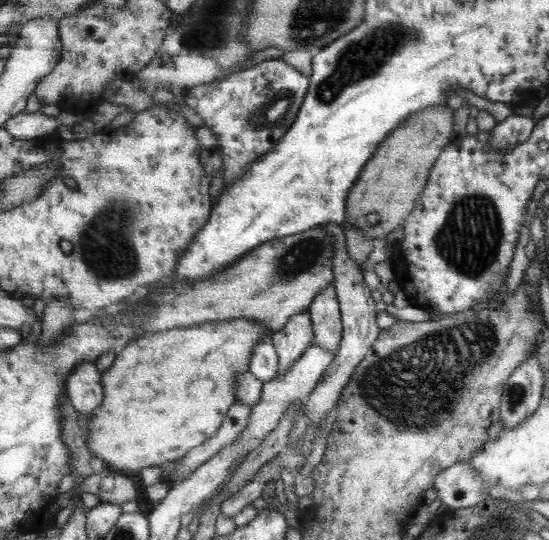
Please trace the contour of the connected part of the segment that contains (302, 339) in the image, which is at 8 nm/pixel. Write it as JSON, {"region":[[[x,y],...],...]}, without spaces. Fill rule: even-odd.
{"region":[[[308,311],[293,315],[279,331],[270,337],[277,355],[277,375],[283,376],[291,362],[295,362],[307,350],[313,339],[312,324]]]}

